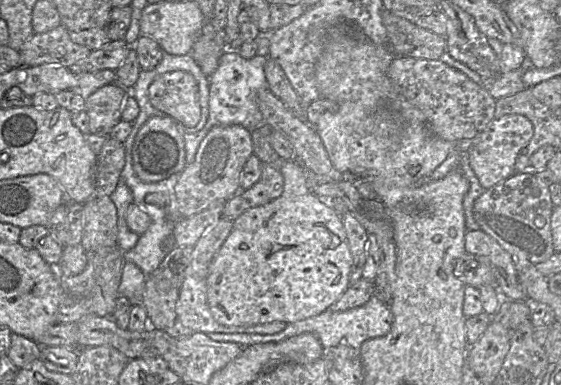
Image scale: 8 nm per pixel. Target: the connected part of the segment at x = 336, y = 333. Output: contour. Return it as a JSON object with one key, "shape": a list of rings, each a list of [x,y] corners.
{"shape":[[[373,295],[364,305],[360,307],[342,312],[327,309],[317,316],[290,323],[284,330],[276,334],[209,333],[207,335],[216,342],[233,342],[245,347],[254,344],[280,342],[303,333],[311,333],[319,339],[325,351],[326,349],[335,347],[341,343],[348,344],[349,346],[359,350],[363,342],[366,340],[387,335],[391,330],[392,322],[393,315],[390,309],[380,297]]]}

